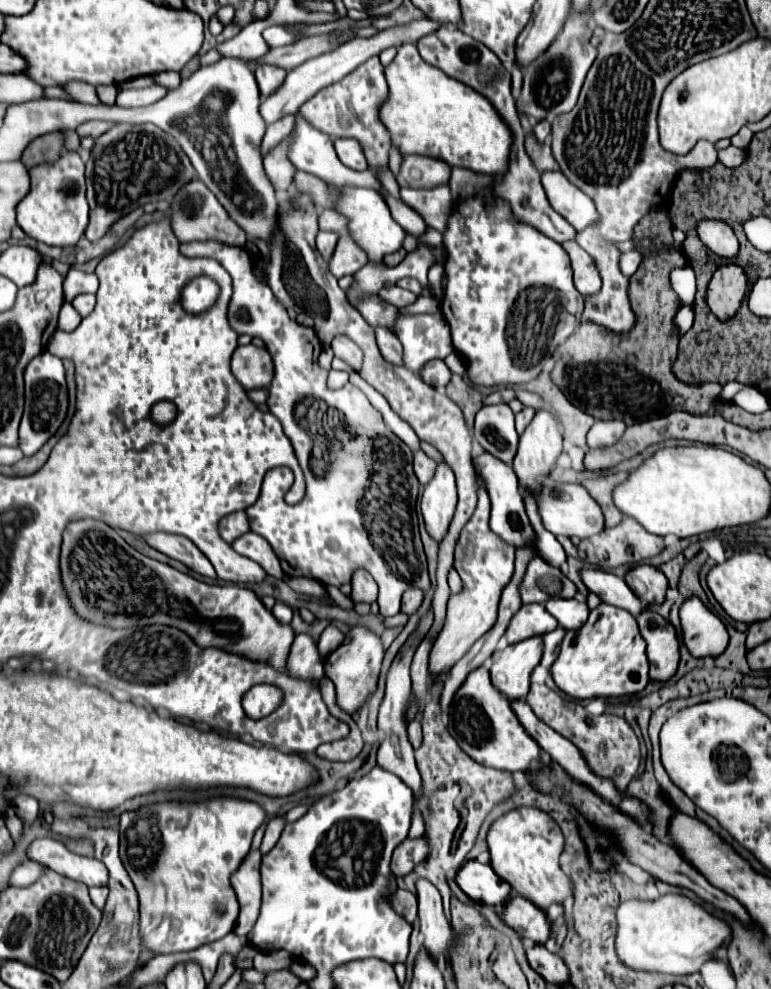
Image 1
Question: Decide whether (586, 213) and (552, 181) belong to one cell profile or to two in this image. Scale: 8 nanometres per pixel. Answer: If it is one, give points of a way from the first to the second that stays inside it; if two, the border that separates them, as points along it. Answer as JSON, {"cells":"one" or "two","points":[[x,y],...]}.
{"cells":"one","points":[[568,201]]}

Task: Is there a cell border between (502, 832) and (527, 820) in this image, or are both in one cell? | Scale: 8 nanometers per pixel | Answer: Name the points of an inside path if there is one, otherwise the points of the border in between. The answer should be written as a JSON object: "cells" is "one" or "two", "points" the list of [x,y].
{"cells":"one","points":[[523,827]]}

